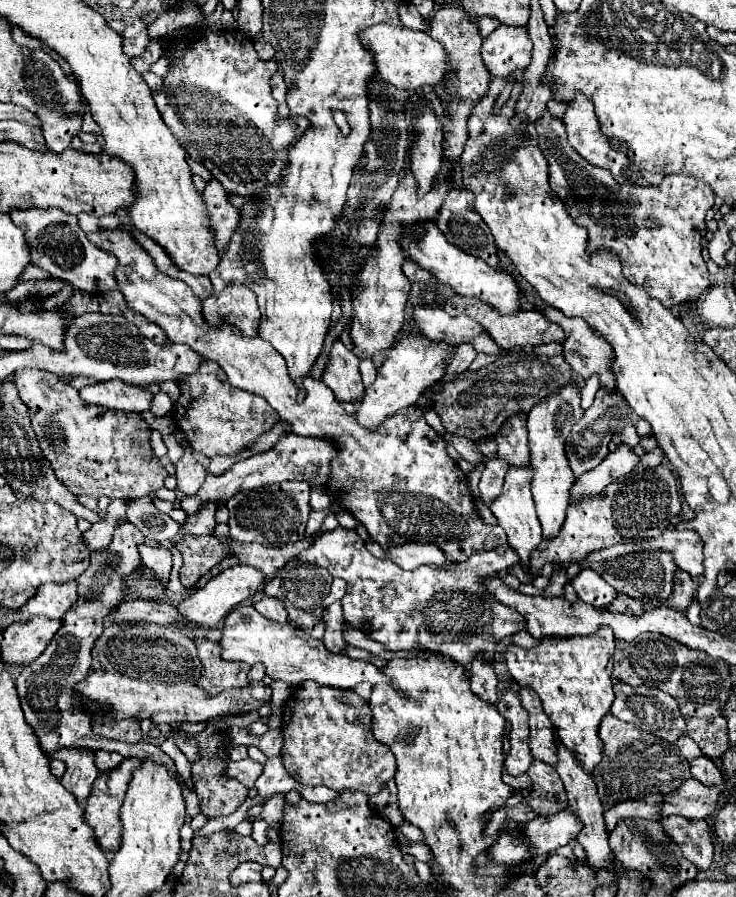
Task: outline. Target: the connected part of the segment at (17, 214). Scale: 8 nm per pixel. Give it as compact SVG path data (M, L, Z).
M26 209L10 211L10 219L26 233L32 265L46 269L54 279L68 281L72 287L94 295L118 289L118 283L114 283L116 257L86 239L76 215L62 213L60 209Z

